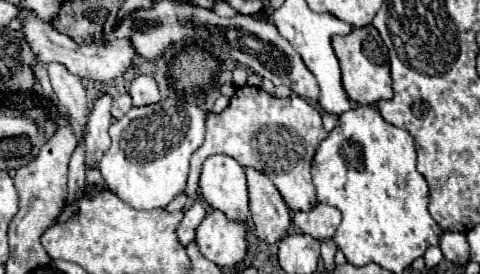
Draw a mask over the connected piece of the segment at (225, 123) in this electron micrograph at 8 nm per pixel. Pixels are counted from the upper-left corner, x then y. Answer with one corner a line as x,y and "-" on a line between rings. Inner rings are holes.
243,86
231,96
231,104
221,112
207,114
205,142
191,156
189,184
197,182
201,164
211,154
227,154
241,166
251,166
265,172
281,192
289,210
311,210
317,206
315,186
311,180
311,162
321,140
327,132
321,124
319,110
305,98
293,94
291,98
277,98
255,86

